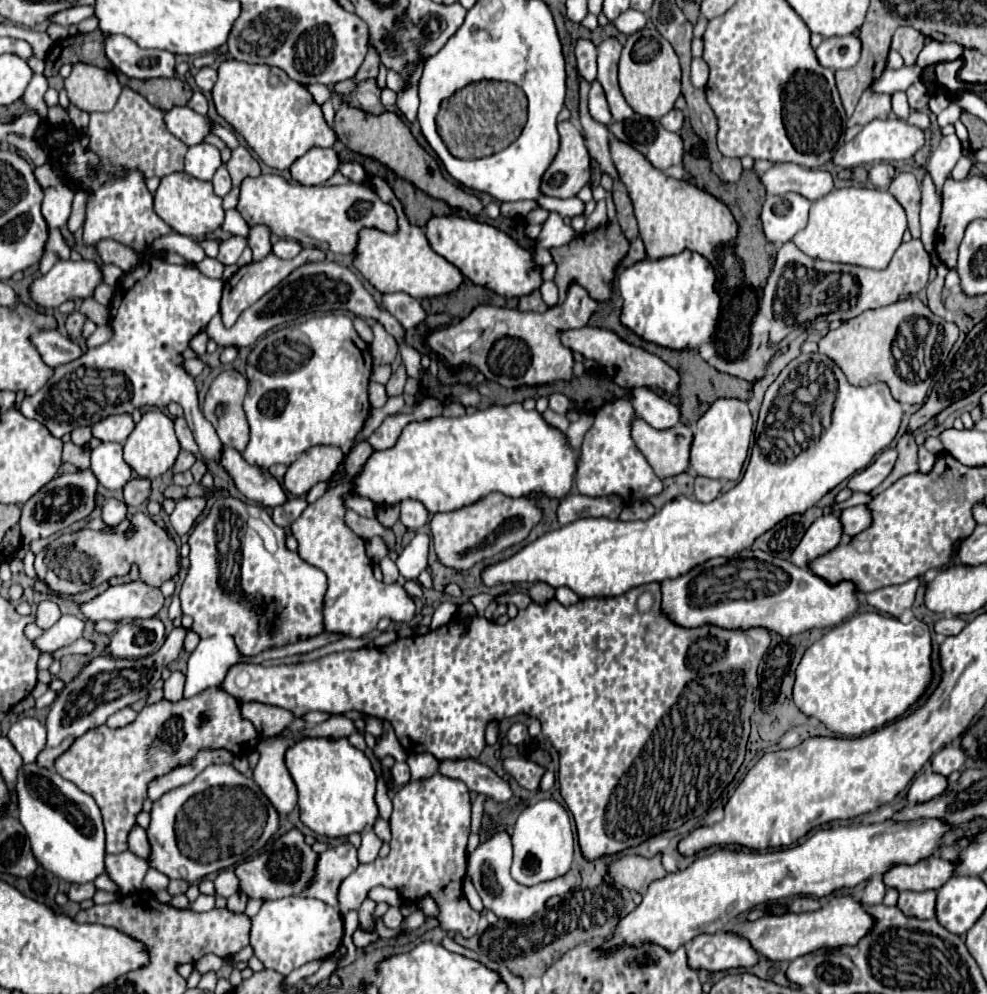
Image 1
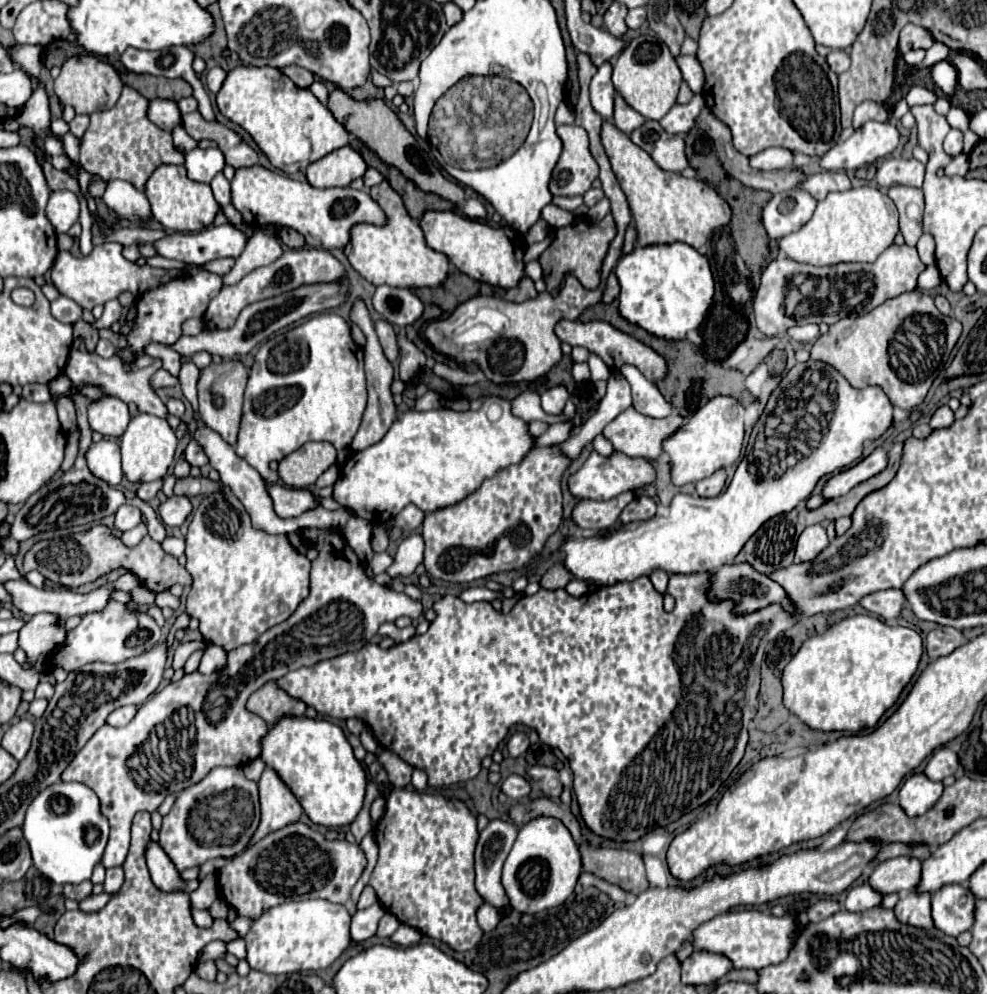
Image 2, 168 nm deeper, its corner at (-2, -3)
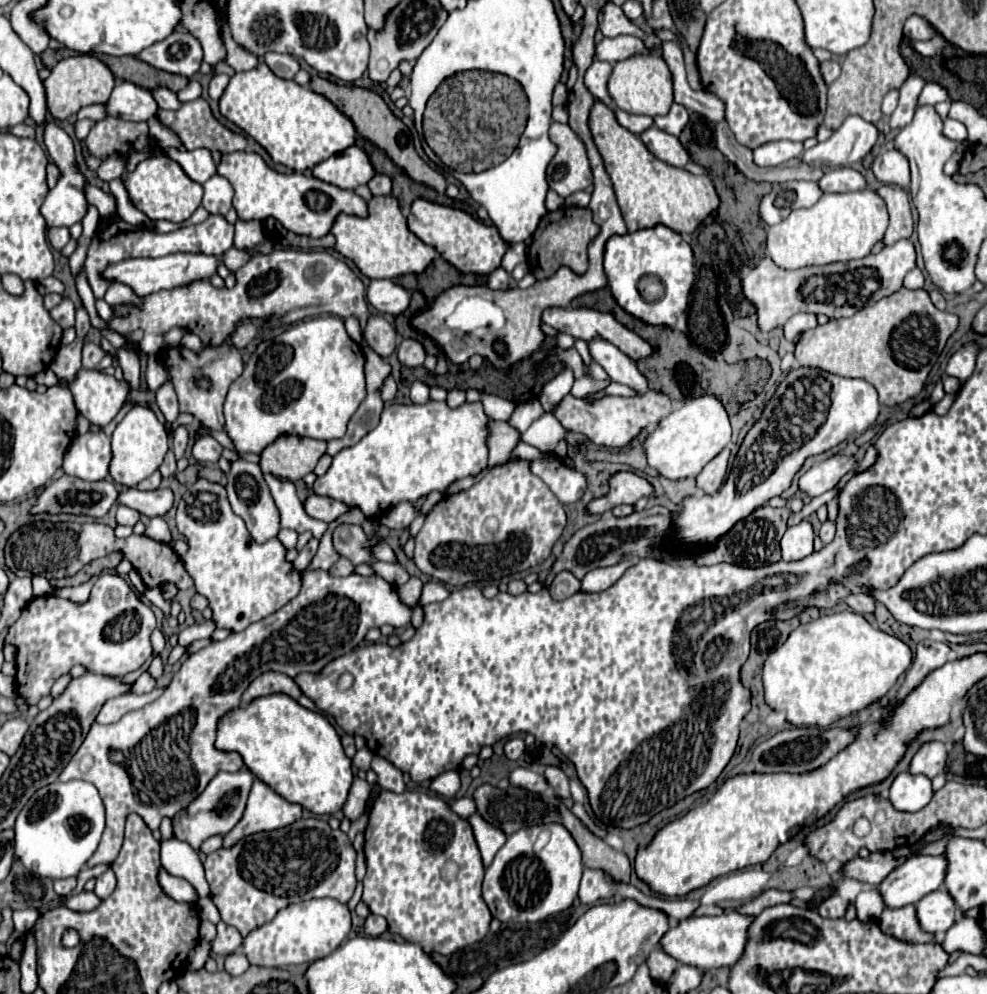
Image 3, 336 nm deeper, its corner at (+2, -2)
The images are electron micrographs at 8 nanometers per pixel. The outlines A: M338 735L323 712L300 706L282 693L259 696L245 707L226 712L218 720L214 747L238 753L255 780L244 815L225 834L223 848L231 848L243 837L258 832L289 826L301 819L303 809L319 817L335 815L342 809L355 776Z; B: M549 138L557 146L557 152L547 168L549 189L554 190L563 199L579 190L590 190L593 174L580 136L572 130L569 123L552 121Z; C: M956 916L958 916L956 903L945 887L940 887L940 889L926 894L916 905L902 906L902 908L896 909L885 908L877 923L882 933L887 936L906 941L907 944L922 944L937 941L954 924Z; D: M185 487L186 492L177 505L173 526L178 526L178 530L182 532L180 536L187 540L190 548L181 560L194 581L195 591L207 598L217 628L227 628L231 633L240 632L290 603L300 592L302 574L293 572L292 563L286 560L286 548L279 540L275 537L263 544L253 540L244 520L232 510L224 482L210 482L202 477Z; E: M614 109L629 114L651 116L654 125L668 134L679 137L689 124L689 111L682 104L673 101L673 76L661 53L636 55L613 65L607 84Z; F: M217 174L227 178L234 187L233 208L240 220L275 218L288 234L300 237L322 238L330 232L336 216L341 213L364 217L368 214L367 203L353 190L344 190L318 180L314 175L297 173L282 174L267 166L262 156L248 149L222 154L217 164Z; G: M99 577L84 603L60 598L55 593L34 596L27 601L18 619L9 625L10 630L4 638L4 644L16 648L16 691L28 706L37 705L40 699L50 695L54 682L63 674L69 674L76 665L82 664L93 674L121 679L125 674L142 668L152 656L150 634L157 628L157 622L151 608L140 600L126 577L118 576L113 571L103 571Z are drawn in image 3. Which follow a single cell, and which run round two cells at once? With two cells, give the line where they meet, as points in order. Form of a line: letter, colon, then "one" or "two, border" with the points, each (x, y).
A: two, border (255, 778), (261, 779), (285, 799), (297, 803), (302, 809)
B: one
C: two, border (915, 905), (917, 923), (925, 931), (934, 933), (938, 937)
D: one
E: two, border (674, 102), (665, 113), (653, 117)
F: one
G: one

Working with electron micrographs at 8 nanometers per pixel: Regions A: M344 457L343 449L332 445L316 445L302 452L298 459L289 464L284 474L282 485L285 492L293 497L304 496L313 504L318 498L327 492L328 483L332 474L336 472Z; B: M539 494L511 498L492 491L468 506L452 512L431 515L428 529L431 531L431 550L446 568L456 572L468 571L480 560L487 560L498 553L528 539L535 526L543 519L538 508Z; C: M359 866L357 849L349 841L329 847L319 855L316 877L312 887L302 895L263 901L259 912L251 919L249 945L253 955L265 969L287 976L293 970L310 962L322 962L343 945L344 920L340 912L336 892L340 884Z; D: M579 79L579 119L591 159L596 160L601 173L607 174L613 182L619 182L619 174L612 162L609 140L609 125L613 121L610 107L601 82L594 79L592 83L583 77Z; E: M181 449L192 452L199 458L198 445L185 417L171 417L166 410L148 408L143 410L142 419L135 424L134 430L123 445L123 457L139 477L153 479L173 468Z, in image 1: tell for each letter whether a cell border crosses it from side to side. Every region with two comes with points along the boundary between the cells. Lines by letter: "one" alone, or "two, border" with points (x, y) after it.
A: two, border (326, 481), (318, 481), (304, 496)
B: one
C: two, border (300, 895), (316, 897), (335, 907)
D: two, border (590, 83), (588, 112), (597, 121), (607, 126)
E: two, border (173, 417), (173, 430), (181, 448)

